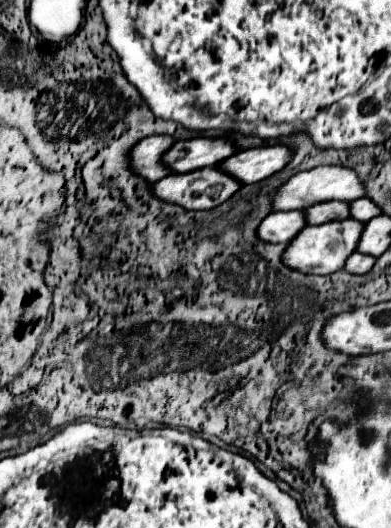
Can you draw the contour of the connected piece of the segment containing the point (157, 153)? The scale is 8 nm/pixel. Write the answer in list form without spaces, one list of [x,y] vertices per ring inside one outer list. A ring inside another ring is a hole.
[[[149,136],[143,138],[133,150],[131,150],[131,168],[143,176],[149,182],[157,182],[173,172],[161,164],[161,152],[167,152],[177,140],[173,136]]]

